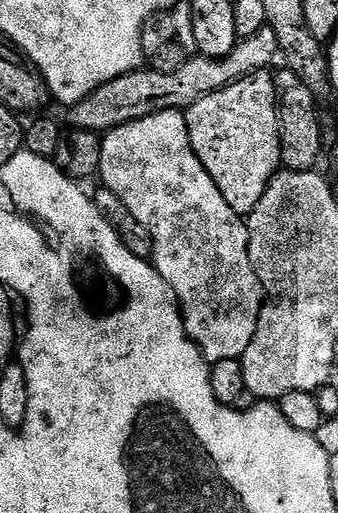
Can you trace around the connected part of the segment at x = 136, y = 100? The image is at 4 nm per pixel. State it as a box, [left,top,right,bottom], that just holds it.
[70,29,280,136]

